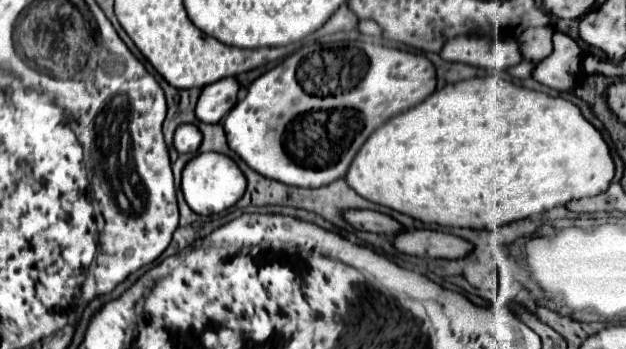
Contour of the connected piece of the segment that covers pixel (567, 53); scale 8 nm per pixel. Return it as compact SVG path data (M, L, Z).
M554 31L552 36L553 51L548 59L536 65L532 77L556 91L568 91L574 87L576 77L580 77L580 61L582 49L576 45L574 39L560 31Z

